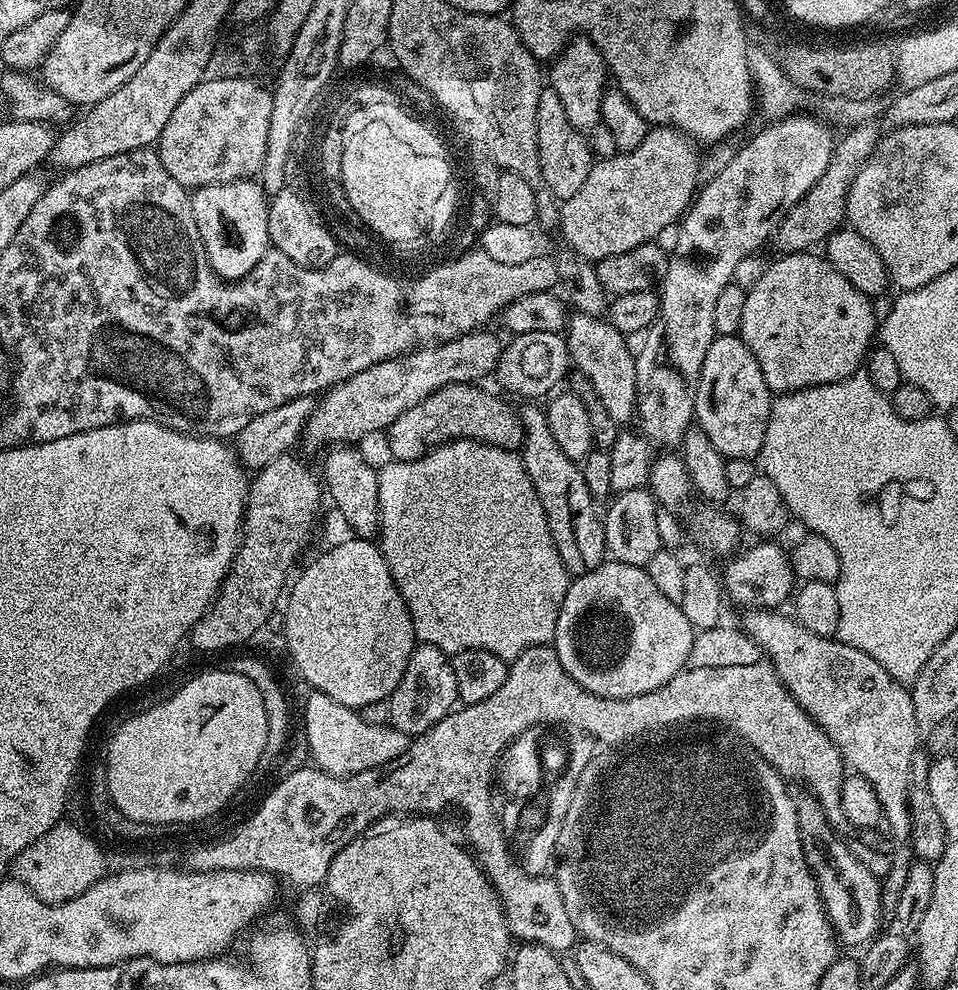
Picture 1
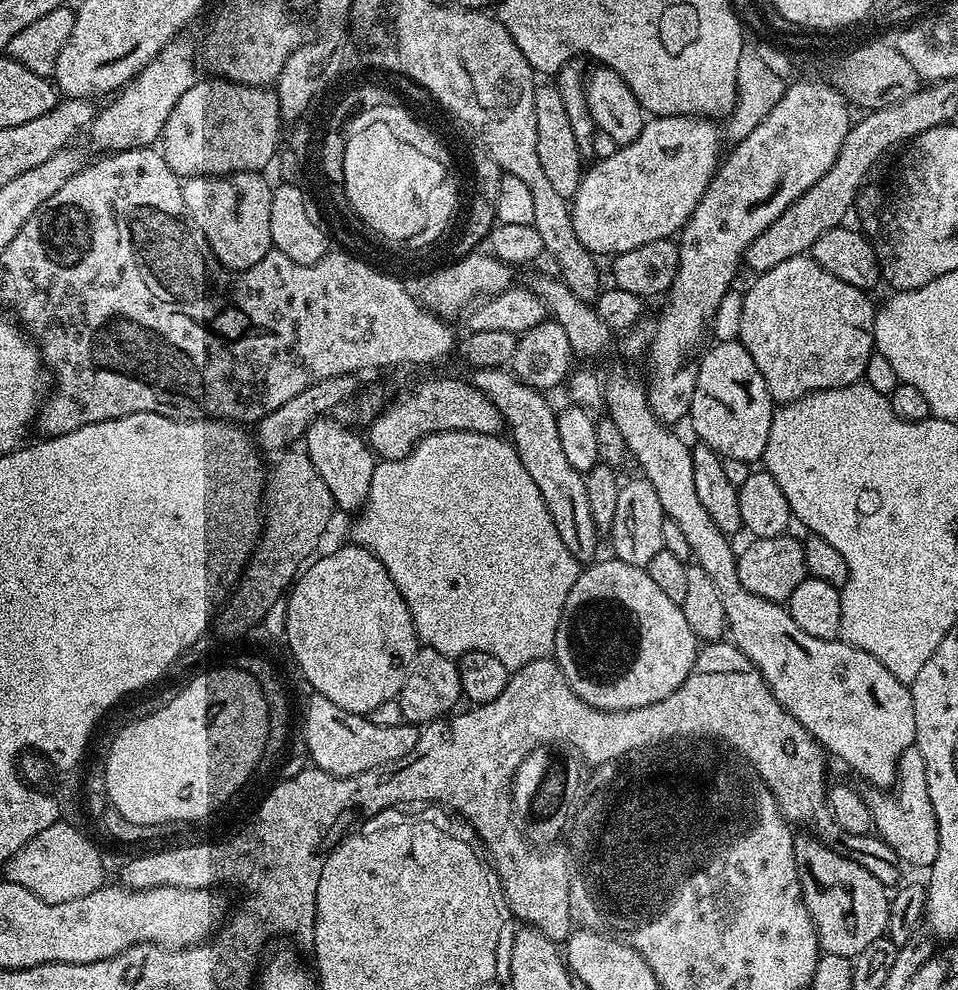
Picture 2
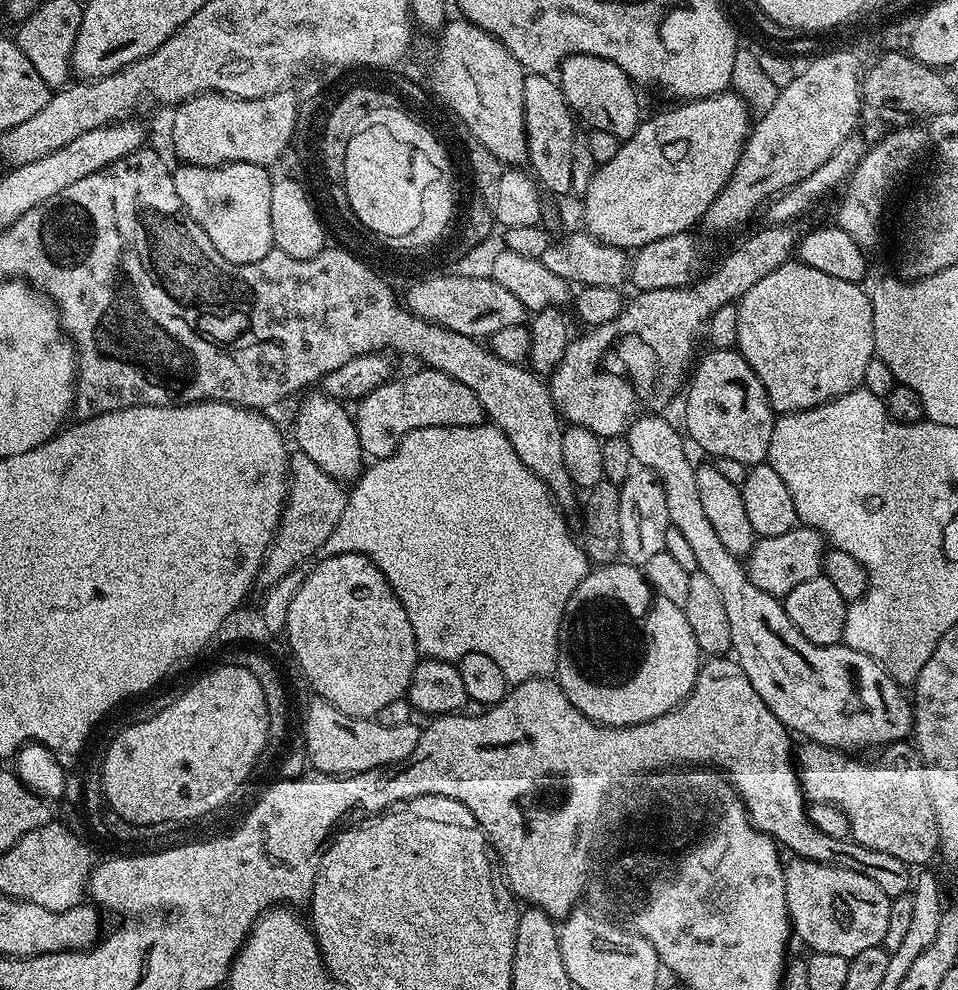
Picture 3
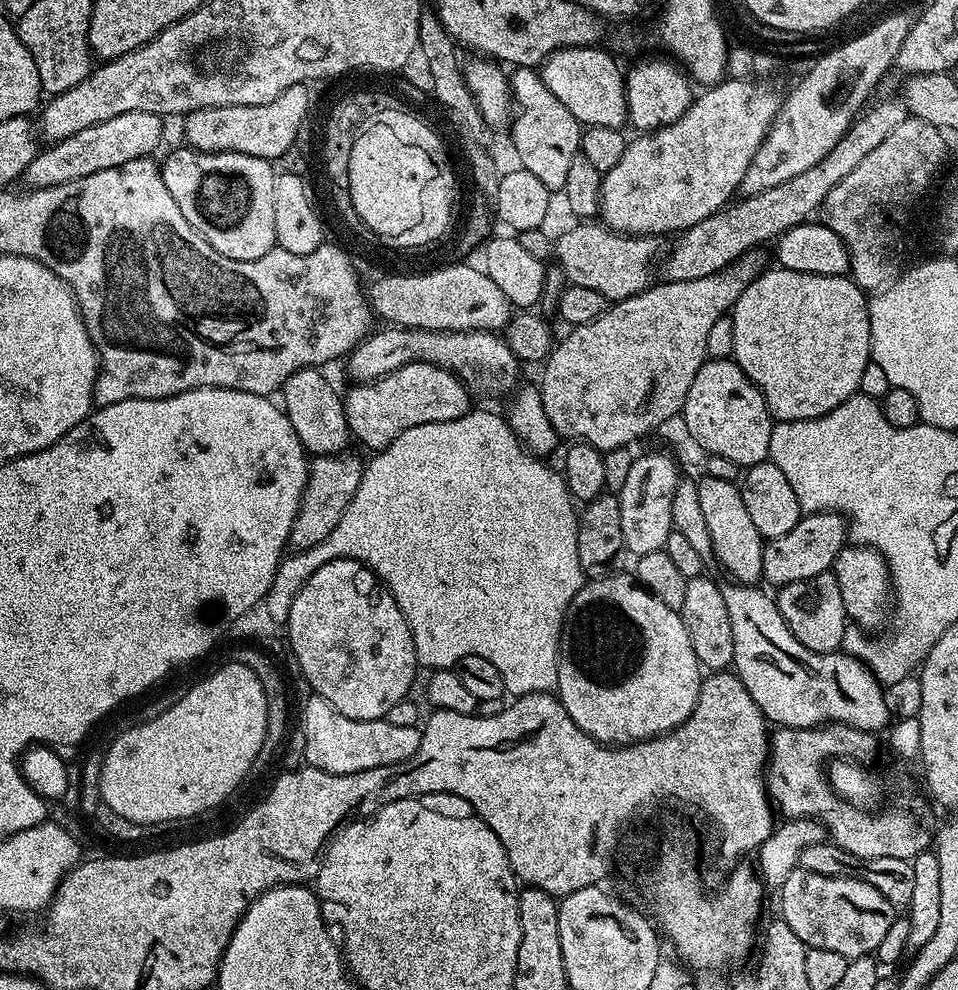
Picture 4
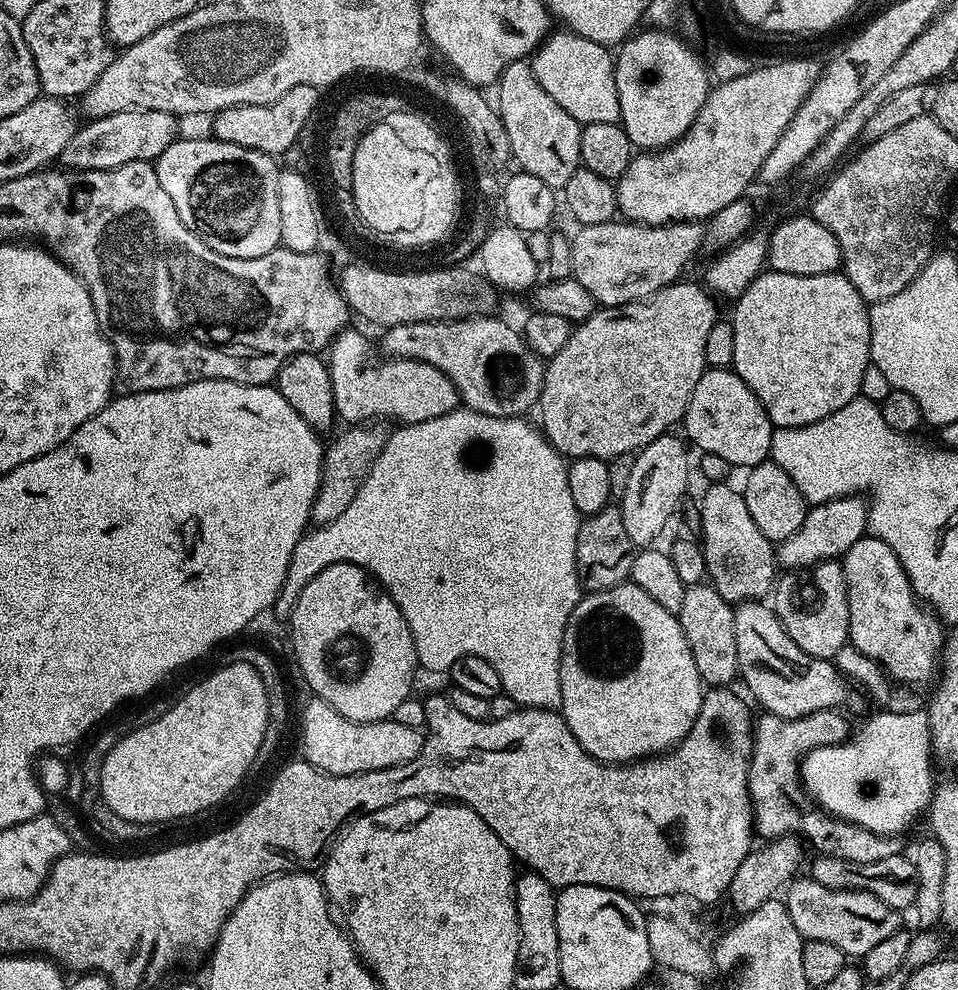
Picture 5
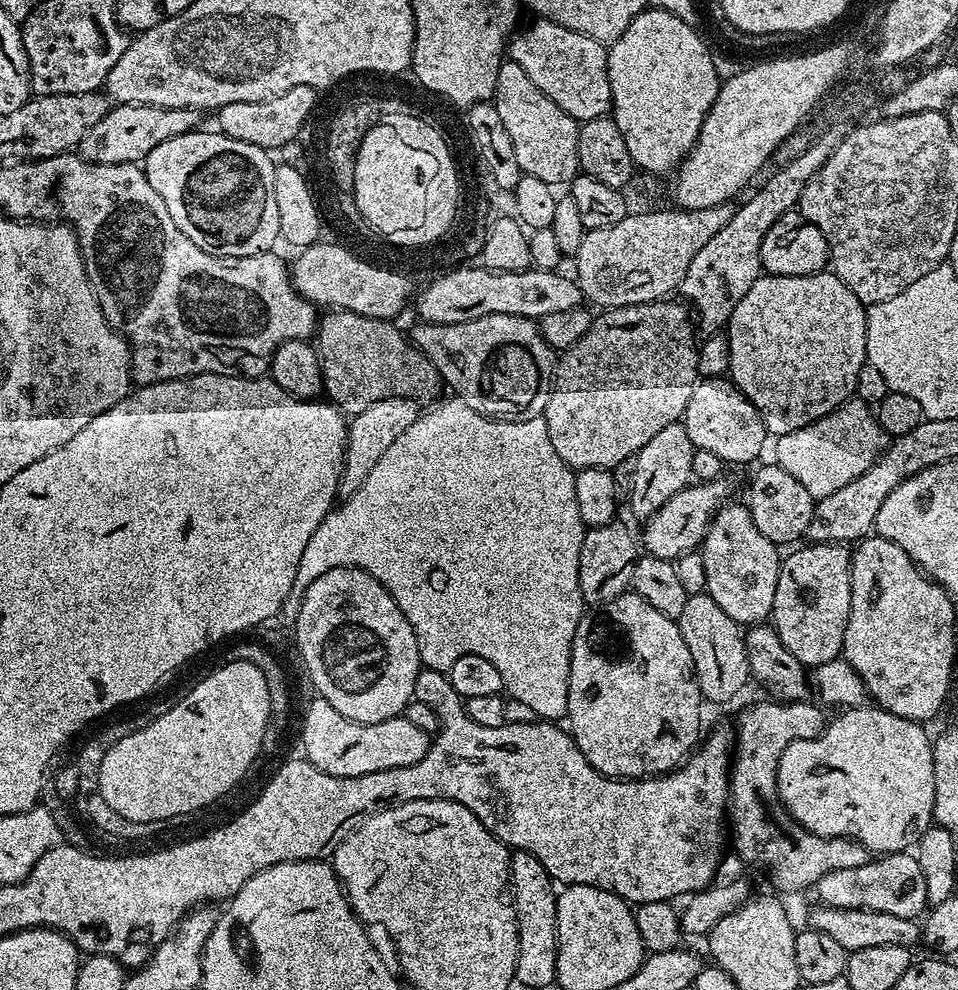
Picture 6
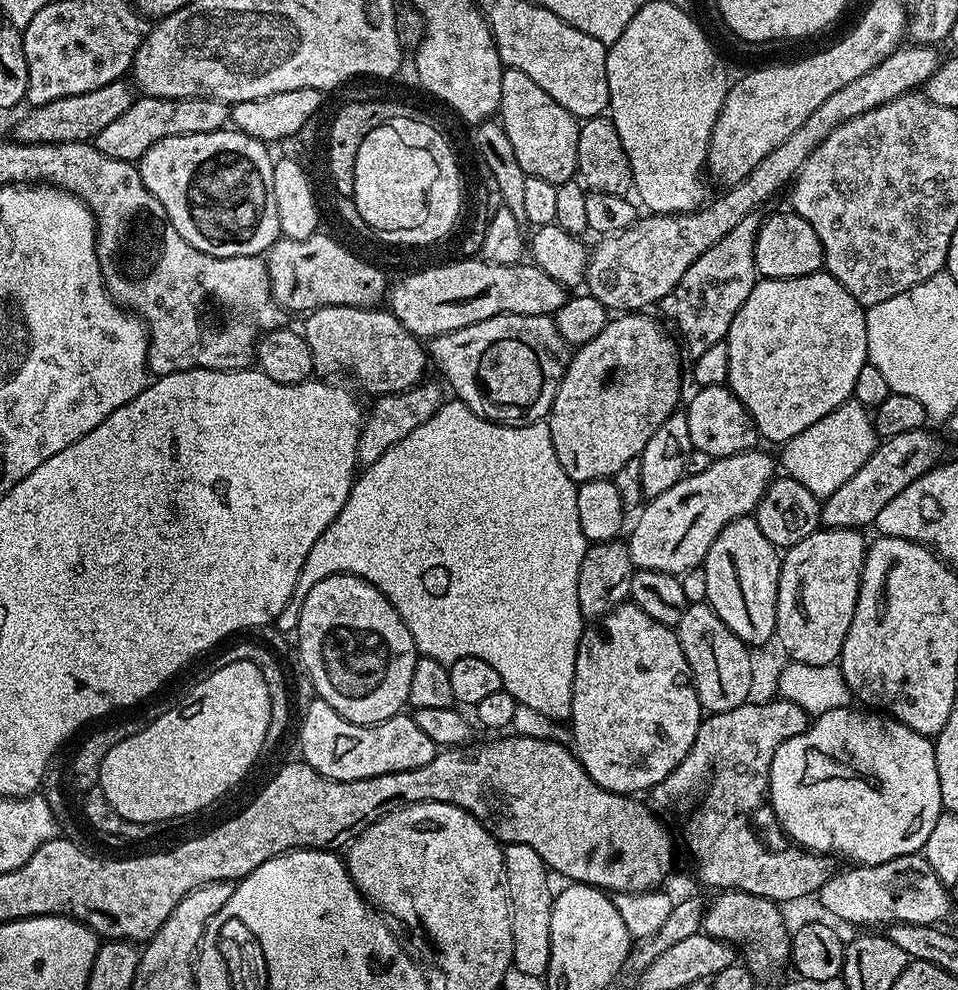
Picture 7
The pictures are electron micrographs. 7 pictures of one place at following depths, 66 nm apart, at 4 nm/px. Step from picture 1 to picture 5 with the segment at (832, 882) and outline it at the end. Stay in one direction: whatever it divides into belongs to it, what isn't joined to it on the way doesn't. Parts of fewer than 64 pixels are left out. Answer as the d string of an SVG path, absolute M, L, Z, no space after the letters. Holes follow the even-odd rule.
M811 878L800 879L793 879L787 885L786 903L790 922L798 926L798 934L805 941L831 942L844 952L845 957L863 958L867 952L874 950L874 946L878 946L878 942L883 942L885 938L890 938L890 934L901 931L901 913L886 906L886 902L874 898L869 892L851 888L830 890Z

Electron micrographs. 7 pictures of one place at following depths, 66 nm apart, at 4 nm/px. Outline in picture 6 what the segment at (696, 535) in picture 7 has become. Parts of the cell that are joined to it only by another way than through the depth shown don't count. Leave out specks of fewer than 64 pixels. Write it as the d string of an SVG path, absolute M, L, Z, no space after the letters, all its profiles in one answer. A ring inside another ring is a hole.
M723 479L711 480L705 484L692 482L687 488L674 494L674 498L670 498L670 502L666 502L666 506L662 506L643 525L643 551L649 556L673 562L682 554L697 551L703 545L712 515L729 499L728 488L724 483Z

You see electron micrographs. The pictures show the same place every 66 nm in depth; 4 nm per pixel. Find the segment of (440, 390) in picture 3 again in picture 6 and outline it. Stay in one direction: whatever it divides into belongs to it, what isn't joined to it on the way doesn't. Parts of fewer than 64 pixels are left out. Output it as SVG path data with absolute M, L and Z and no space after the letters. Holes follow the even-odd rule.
M339 310L329 311L321 315L318 320L318 327L314 333L314 347L320 359L320 369L324 379L323 391L328 392L327 399L335 404L345 417L351 418L358 415L366 406L378 402L384 398L397 396L402 400L421 402L428 400L439 388L442 388L442 381L438 370L417 350L407 335L404 336L396 329L397 325L390 320L375 320L366 318L362 314L353 312L341 312Z

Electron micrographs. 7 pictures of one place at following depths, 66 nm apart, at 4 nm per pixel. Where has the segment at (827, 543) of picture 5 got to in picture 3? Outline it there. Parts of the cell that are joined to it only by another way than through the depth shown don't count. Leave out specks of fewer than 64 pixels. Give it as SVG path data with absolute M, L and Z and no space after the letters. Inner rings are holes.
M797 526L786 530L786 534L761 536L746 557L748 577L754 586L758 586L758 590L766 590L766 594L783 598L790 594L790 590L794 590L794 586L821 575L825 551L824 537L813 528Z

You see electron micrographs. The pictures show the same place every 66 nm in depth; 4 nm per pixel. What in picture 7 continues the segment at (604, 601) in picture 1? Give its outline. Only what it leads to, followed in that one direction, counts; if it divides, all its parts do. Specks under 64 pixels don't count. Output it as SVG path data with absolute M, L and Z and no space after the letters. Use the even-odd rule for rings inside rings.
M623 602L585 627L578 646L578 658L574 666L574 698L572 699L572 714L570 717L573 740L571 740L571 743L574 745L574 751L580 760L580 765L584 767L586 774L590 774L590 778L594 782L598 782L598 786L602 786L608 792L647 793L658 782L666 779L682 762L682 758L686 758L686 754L690 754L690 746L694 746L694 738L698 734L701 719L702 709L696 688L692 684L692 671L686 662L686 654L682 654L680 640L669 625L654 622L654 618L650 618L650 614L638 610L638 606L634 603Z

